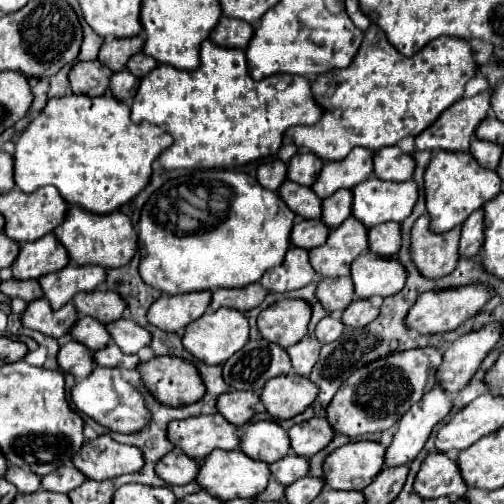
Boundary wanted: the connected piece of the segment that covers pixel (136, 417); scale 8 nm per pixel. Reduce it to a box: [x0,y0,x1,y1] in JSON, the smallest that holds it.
[72,367,152,433]

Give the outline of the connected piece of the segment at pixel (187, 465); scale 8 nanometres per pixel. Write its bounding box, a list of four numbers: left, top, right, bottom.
[156,451,200,485]

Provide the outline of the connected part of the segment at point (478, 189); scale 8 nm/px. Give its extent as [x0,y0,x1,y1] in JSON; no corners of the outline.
[424,151,500,233]

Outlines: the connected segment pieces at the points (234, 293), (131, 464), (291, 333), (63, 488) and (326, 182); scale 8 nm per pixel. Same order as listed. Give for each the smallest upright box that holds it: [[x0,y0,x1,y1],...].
[[212,283,268,313],[72,435,144,481],[258,299,312,349],[42,465,86,493],[312,149,374,199]]

